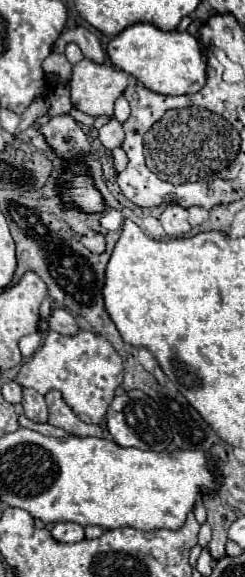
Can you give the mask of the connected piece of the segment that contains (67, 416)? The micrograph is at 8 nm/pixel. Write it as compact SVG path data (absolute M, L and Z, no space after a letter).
M57 390L49 392L45 396L47 400L47 406L49 406L49 424L51 426L59 426L63 430L67 430L69 434L75 434L75 436L95 436L95 438L103 438L103 428L101 426L95 426L95 424L85 424L81 422L73 410L63 402L61 394Z

